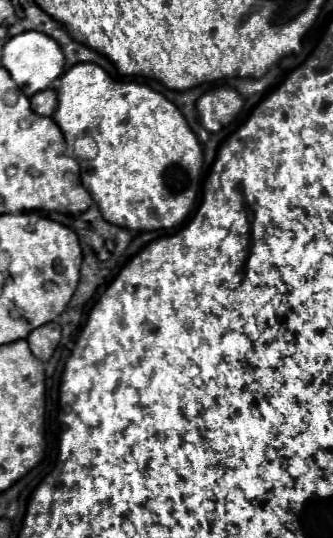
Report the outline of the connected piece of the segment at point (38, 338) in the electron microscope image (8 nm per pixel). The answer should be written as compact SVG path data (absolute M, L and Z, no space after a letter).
M47 323L43 327L37 327L29 337L27 337L27 343L33 351L33 355L39 359L39 361L49 361L49 357L53 355L57 343L59 343L59 337L61 337L61 327L57 323Z

